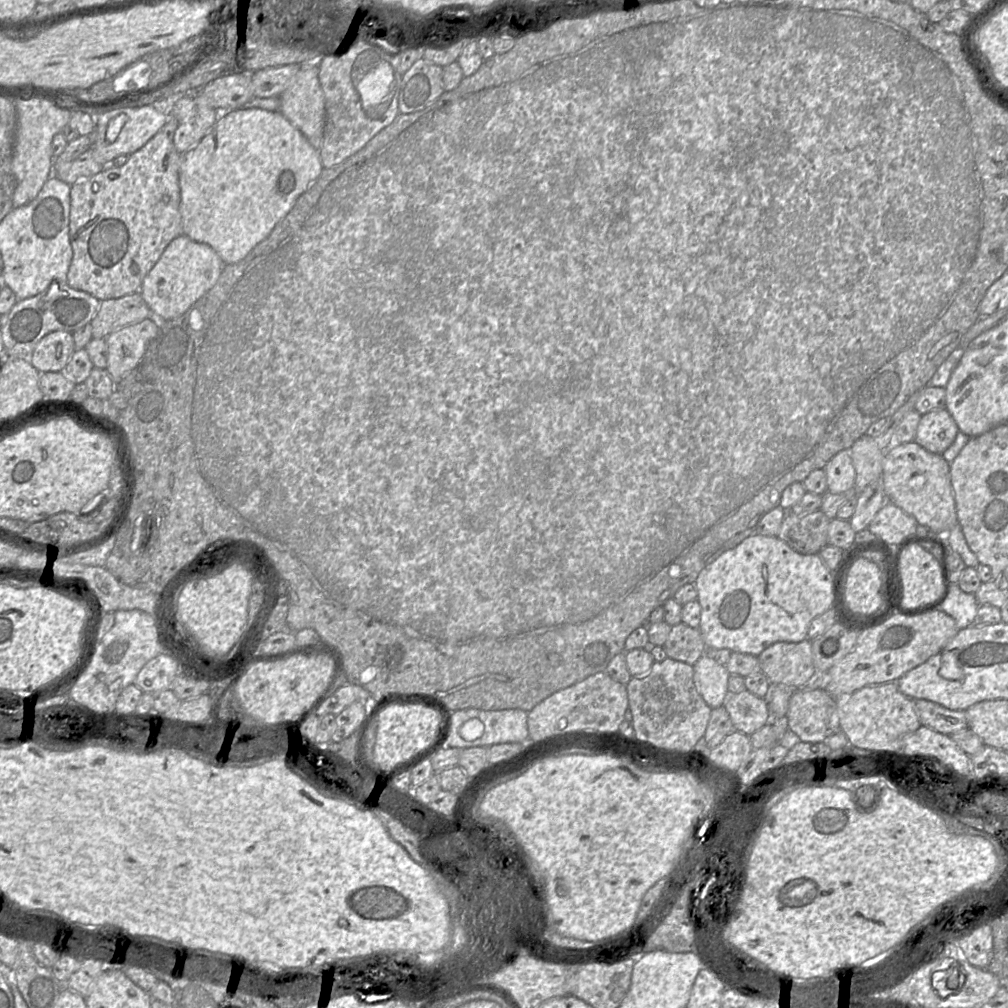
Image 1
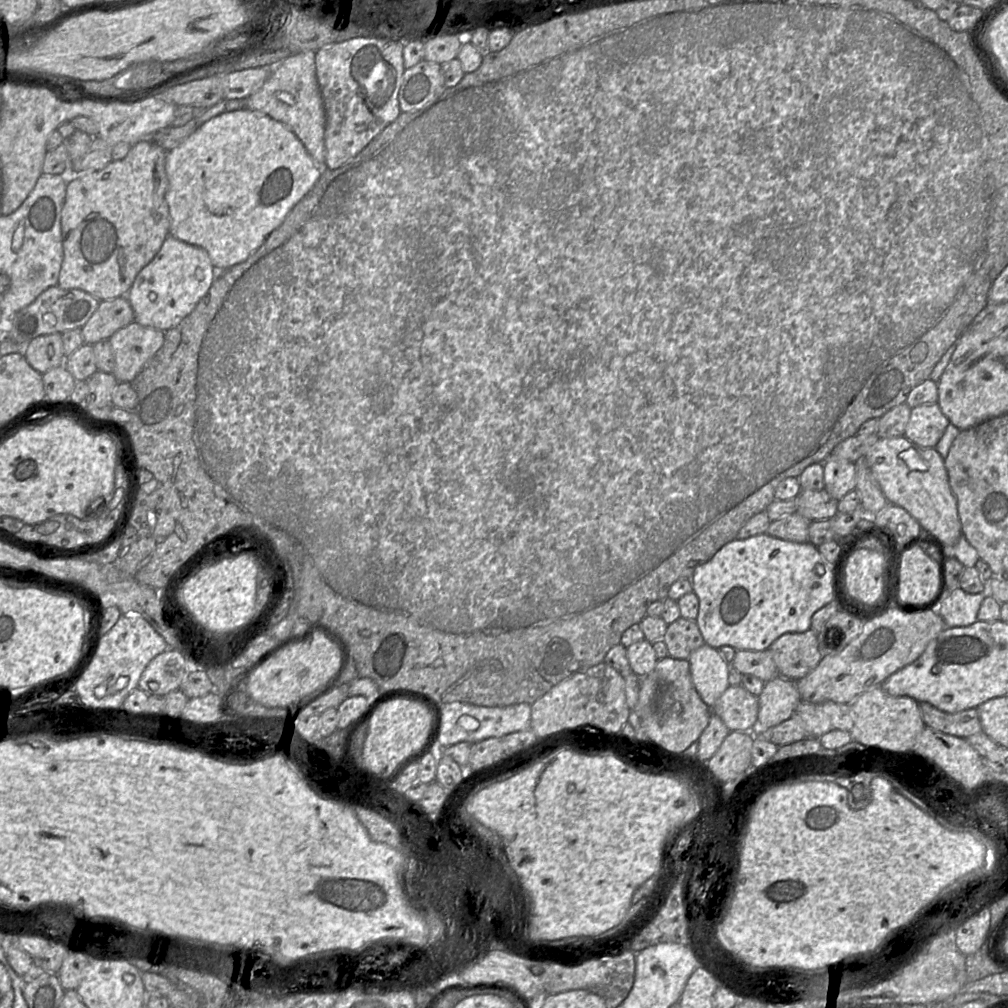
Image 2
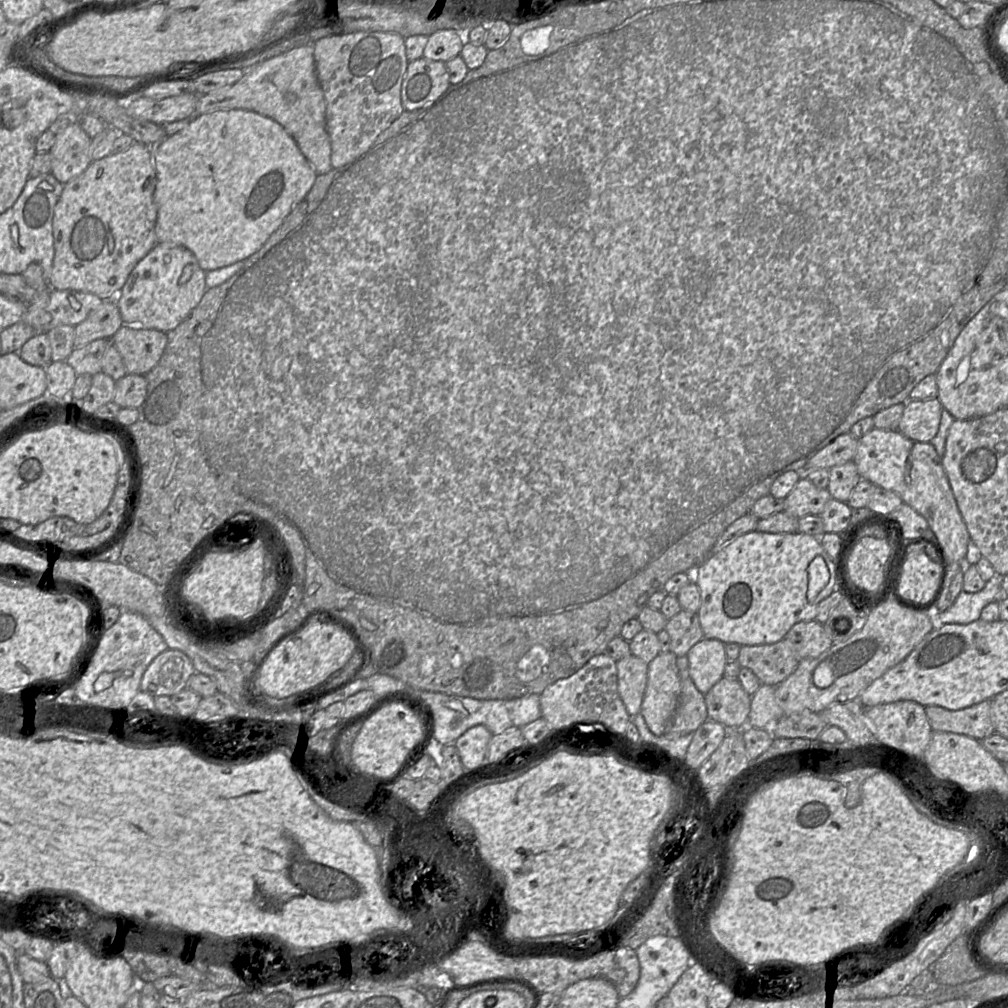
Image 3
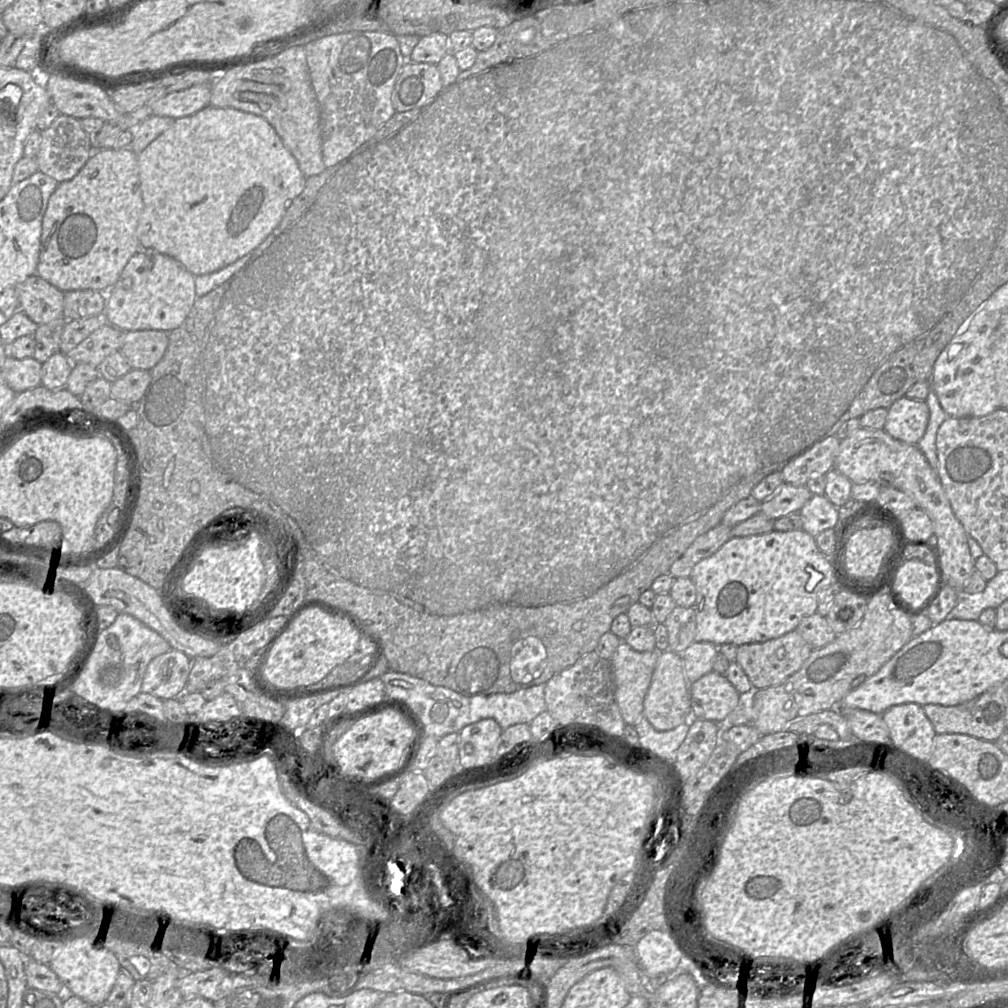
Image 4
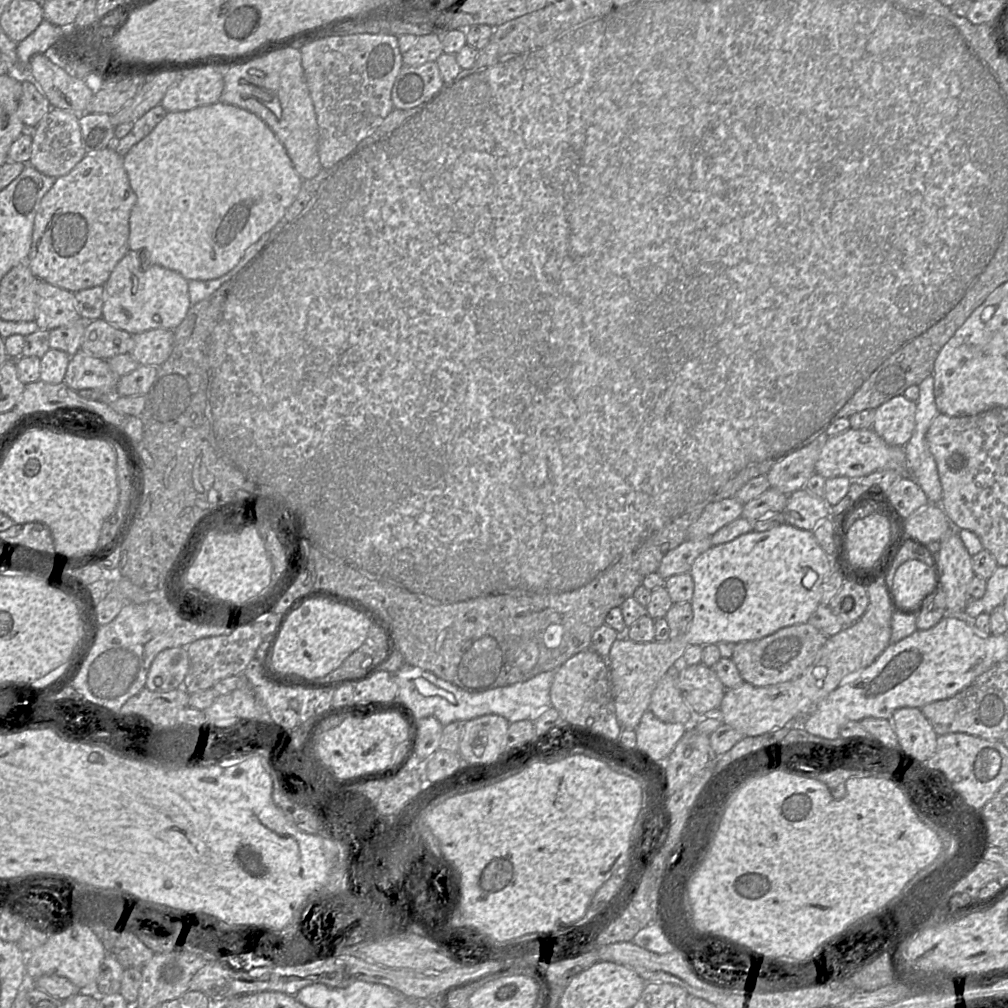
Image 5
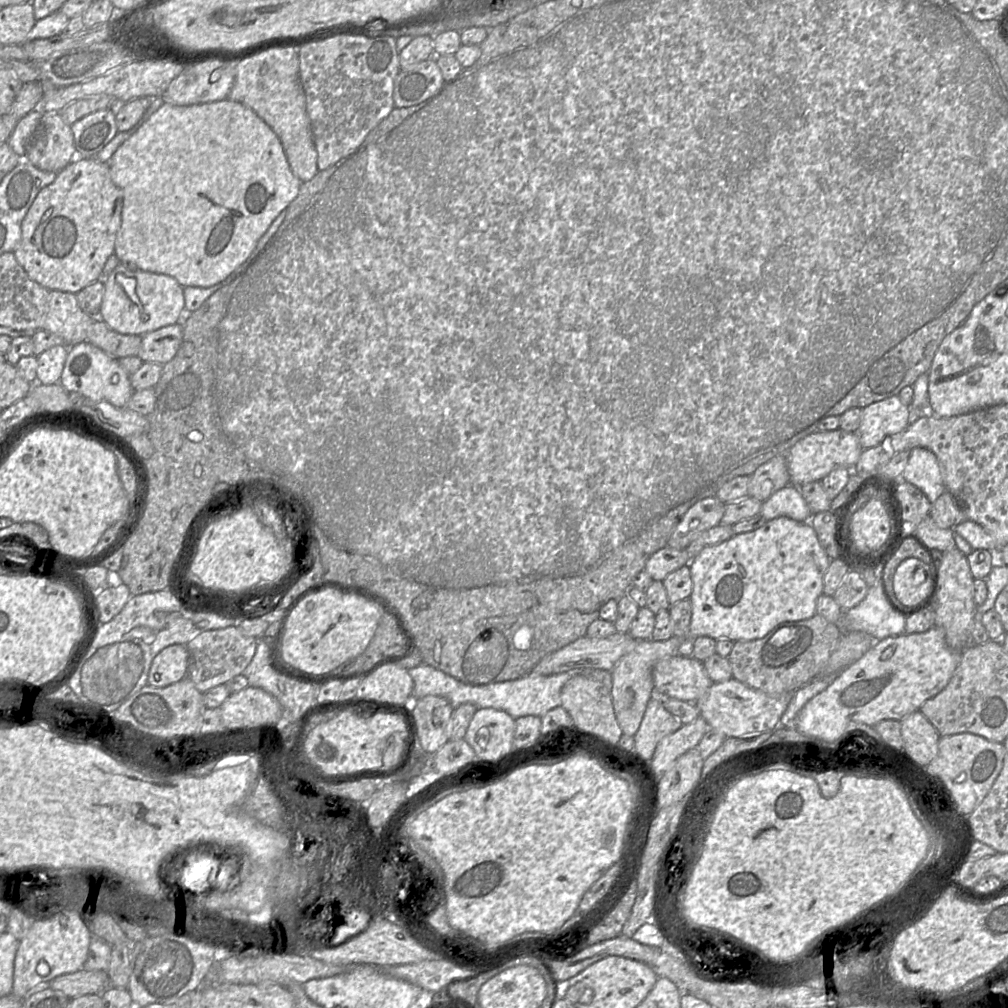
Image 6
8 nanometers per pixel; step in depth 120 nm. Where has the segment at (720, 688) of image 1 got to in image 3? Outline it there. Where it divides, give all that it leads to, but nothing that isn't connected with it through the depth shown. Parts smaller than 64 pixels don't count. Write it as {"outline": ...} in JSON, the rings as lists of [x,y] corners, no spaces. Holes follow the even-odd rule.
{"outline":[[[703,638],[686,655],[690,678],[703,695],[724,677],[728,662],[725,644],[718,639]]]}

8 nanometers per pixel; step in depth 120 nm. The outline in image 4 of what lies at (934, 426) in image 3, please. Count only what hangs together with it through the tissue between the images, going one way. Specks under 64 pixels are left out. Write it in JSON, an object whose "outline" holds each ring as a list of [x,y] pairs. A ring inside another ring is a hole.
{"outline":[[[904,396],[888,408],[883,430],[894,439],[917,445],[926,431],[928,420],[926,402]]]}

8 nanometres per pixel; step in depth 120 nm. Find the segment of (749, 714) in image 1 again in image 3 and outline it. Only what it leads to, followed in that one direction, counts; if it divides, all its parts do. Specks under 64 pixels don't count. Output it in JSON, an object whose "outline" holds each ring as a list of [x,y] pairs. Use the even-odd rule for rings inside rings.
{"outline":[[[721,678],[704,695],[708,718],[727,729],[743,729],[747,726],[751,696],[738,679]]]}

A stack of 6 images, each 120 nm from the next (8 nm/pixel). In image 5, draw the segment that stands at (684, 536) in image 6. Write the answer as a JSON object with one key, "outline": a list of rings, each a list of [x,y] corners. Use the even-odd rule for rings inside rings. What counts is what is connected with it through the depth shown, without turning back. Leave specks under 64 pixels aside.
{"outline":[[[736,497],[709,504],[700,517],[688,528],[686,540],[711,537],[723,526],[741,517],[743,504]]]}

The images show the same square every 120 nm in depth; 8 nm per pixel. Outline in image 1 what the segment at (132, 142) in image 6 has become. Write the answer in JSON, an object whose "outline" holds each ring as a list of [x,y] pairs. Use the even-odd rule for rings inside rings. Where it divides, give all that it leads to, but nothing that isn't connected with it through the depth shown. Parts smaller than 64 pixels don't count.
{"outline":[[[239,108],[233,111],[221,112],[210,132],[195,147],[182,154],[179,184],[183,234],[197,242],[211,246],[221,257],[224,264],[236,264],[246,258],[256,245],[269,236],[274,227],[290,212],[297,199],[320,176],[322,170],[323,165],[318,149],[315,149],[306,137],[279,111],[268,111],[260,108]]]}

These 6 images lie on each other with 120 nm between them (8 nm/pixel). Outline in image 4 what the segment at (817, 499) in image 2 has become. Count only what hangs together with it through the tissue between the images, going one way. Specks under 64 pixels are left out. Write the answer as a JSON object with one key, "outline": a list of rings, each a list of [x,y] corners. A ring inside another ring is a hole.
{"outline":[[[783,483],[772,496],[762,502],[760,513],[770,519],[778,519],[799,512],[812,495],[806,486]]]}

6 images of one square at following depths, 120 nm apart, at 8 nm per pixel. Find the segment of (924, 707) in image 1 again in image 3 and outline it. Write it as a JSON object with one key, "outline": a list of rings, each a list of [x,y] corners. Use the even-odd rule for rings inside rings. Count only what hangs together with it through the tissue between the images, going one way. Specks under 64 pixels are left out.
{"outline":[[[990,700],[955,711],[927,706],[925,713],[933,732],[962,734],[976,740],[983,740],[995,733]]]}

